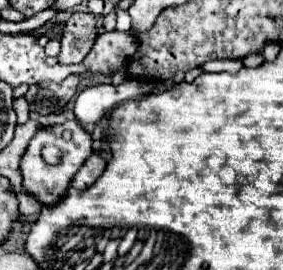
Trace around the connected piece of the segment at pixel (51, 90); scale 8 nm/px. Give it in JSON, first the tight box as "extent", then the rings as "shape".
{"extent":[25,75,79,115],"shape":[[[69,75],[61,83],[31,85],[25,95],[25,99],[29,101],[29,109],[39,115],[49,115],[49,113],[61,111],[71,101],[71,97],[77,89],[77,83],[79,83],[79,77]]]}

